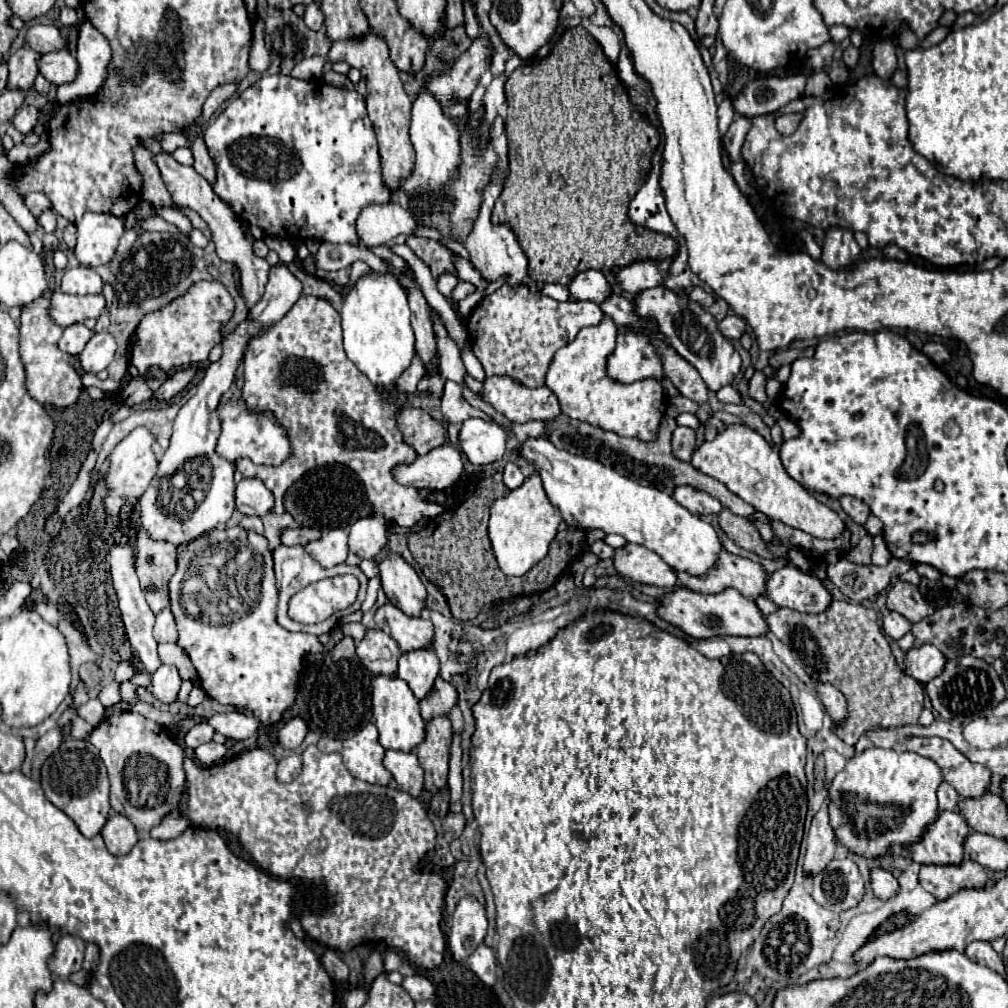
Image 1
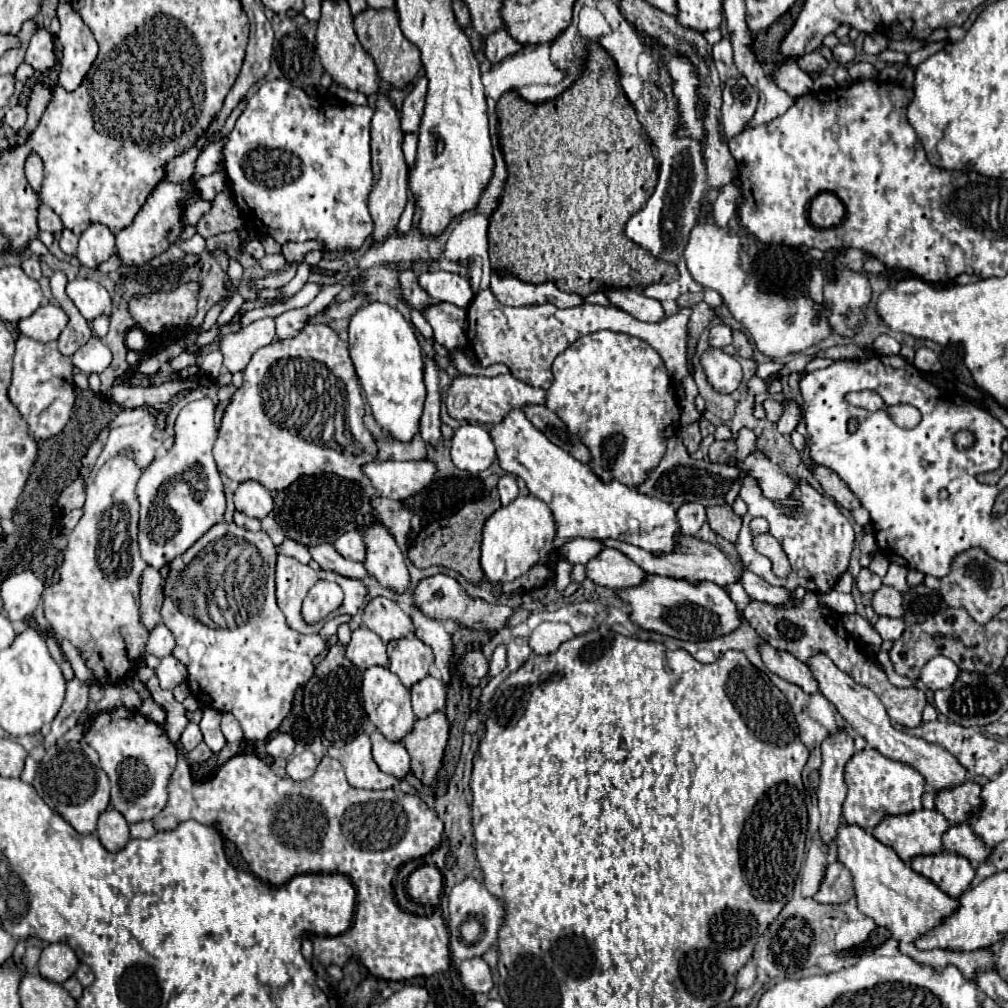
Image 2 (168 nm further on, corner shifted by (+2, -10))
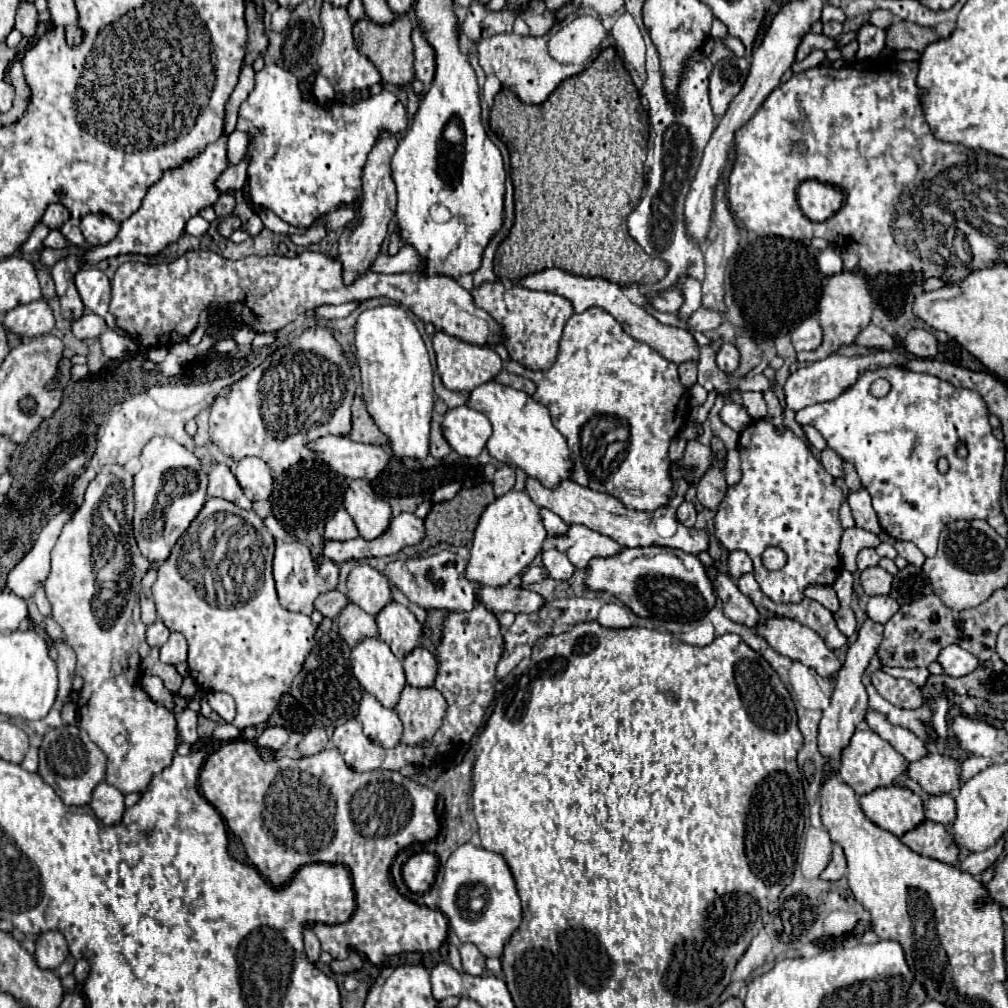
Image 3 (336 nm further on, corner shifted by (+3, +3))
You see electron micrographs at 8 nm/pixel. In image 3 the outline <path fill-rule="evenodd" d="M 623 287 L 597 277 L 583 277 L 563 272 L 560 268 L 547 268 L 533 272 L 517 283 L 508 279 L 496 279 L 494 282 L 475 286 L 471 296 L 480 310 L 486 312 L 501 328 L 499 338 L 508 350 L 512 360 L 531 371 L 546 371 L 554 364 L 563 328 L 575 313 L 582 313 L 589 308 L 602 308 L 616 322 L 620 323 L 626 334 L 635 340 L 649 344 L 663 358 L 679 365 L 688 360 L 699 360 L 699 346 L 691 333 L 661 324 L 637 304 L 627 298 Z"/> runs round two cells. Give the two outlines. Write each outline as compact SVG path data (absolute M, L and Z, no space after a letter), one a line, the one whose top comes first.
M555 267L524 276L524 278L517 280L517 284L528 290L550 292L550 294L564 296L572 303L575 313L585 312L589 308L602 308L616 322L620 323L626 334L630 334L632 338L644 342L644 344L649 344L663 358L674 362L676 365L687 362L688 360L699 360L699 346L691 333L681 328L661 324L660 321L644 311L643 308L630 302L626 294L624 294L623 287L618 286L618 284L612 284L608 280L597 277L576 276L575 274L563 272L560 268Z
M496 279L475 286L471 296L474 305L486 312L501 328L499 338L512 360L531 371L546 371L551 368L559 350L564 325L575 314L570 300L550 292L528 290L508 279Z

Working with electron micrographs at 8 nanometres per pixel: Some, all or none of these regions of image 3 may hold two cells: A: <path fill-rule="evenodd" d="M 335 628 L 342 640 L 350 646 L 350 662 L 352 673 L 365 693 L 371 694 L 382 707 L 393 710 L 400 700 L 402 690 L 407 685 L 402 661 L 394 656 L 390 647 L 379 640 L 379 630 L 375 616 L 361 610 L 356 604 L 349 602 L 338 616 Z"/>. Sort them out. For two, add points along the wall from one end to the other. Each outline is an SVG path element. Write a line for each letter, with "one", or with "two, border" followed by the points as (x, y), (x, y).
A: two, border (378, 638), (366, 637), (351, 649)

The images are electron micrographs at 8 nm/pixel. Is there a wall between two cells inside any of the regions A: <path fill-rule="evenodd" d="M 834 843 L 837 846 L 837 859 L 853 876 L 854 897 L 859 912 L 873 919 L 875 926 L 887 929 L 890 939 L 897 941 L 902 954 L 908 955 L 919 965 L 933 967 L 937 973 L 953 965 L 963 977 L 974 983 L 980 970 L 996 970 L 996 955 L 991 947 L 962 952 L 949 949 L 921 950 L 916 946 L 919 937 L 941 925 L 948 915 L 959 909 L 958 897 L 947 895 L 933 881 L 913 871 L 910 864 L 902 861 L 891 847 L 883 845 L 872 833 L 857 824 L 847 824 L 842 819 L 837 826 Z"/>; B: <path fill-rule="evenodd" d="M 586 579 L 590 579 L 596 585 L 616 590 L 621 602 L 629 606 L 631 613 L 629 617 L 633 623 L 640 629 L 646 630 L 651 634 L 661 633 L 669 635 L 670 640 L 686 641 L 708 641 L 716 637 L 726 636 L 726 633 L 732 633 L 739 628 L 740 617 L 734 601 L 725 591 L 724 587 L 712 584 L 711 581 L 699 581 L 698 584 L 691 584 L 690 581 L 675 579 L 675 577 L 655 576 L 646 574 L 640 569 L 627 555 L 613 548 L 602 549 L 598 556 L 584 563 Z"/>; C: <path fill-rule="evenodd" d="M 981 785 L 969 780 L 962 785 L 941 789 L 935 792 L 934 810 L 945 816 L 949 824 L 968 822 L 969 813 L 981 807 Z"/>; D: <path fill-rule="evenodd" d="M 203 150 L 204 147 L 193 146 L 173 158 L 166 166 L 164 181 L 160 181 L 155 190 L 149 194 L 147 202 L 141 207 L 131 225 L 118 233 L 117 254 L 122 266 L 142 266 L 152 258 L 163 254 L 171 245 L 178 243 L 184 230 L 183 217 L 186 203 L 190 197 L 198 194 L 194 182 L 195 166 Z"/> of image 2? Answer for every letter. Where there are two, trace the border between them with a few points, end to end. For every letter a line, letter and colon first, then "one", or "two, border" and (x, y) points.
A: one
B: two, border (645, 573), (637, 584), (621, 587), (616, 590)
C: one
D: two, border (193, 178), (190, 177), (179, 181), (164, 181)

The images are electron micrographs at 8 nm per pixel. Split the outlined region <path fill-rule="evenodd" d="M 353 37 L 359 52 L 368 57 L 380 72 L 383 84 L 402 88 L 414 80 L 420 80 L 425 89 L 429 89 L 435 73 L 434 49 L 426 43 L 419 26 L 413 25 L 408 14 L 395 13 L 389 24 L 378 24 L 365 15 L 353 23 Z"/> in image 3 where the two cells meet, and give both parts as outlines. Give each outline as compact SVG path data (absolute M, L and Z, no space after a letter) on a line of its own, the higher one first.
M395 13L389 24L373 22L367 15L353 23L353 37L360 53L376 66L382 83L403 87L415 80L413 23L406 13Z
M413 25L412 42L414 43L415 80L420 80L425 89L429 89L434 79L435 55L434 49L426 43L418 25Z

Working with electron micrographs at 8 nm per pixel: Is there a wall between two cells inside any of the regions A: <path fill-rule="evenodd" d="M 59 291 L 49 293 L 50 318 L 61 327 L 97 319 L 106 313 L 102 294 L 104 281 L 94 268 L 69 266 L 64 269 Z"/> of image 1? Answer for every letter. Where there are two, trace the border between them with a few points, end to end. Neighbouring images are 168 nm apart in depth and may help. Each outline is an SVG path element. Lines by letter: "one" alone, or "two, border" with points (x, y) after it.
A: two, border (59, 290), (79, 295), (87, 293), (101, 294)

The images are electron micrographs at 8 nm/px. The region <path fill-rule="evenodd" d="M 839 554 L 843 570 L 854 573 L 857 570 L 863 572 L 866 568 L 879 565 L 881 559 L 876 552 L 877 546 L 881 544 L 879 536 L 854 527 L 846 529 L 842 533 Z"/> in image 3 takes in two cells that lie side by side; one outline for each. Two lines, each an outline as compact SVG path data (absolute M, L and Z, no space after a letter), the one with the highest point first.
M854 527L846 529L842 533L839 554L841 556L841 563L843 570L854 573L857 571L857 554L863 548L877 548L881 544L879 536L862 530L862 528Z
M863 548L857 554L857 570L863 572L866 568L873 568L873 566L879 565L879 560L881 558L878 556L876 549L874 548Z

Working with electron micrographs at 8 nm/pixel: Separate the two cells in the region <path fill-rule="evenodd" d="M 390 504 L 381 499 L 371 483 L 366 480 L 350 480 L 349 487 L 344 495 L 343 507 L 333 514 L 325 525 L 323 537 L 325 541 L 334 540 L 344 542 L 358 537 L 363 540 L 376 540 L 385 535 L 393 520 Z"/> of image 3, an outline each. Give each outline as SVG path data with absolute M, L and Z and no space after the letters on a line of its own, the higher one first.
M350 480L343 507L354 520L359 537L366 541L385 535L393 520L390 504L366 480Z
M344 507L331 514L330 519L325 525L325 532L323 533L325 541L334 540L344 542L359 537L358 528L354 524L354 520L350 514L346 512Z

